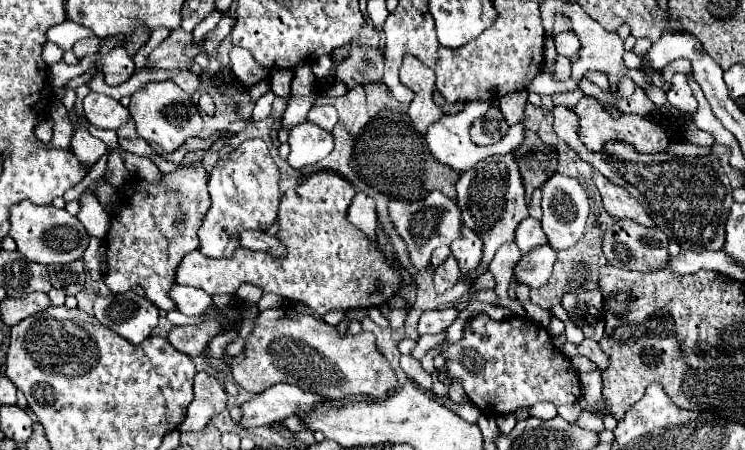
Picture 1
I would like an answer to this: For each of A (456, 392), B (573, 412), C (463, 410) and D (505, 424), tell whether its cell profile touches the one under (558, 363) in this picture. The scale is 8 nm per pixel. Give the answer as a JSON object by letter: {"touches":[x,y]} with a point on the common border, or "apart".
{"A":{"touches":[463,387]},"B":{"touches":[567,403]},"C":{"touches":[476,406]},"D":{"touches":[504,414]}}

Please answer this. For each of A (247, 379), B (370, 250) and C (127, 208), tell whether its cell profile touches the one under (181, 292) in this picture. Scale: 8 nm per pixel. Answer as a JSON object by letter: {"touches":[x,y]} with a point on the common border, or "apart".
{"A":"apart","B":{"touches":[197,288]},"C":{"touches":[171,297]}}

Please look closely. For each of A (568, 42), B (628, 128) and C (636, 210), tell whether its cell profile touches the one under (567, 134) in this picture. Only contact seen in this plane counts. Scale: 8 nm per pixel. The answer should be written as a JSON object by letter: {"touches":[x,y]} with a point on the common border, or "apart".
{"A":"apart","B":{"touches":[609,141]},"C":{"touches":[628,193]}}

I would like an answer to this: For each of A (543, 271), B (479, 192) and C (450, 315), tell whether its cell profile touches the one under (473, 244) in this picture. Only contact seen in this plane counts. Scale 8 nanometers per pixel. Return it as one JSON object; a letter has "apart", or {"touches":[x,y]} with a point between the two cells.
{"A":"apart","B":{"touches":[481,244]},"C":"apart"}

